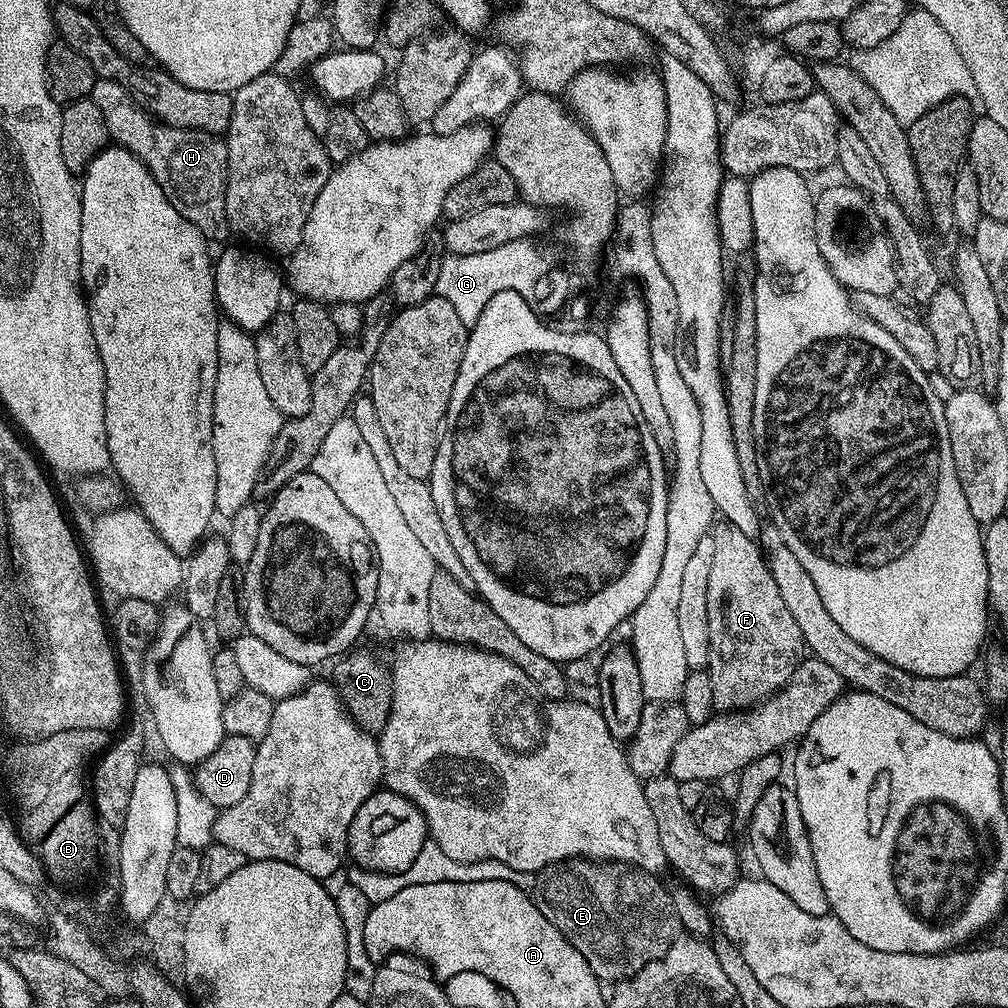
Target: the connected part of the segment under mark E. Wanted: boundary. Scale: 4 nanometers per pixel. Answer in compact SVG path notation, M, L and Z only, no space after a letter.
M577 858L574 860L559 860L557 864L550 864L543 868L542 871L535 877L534 888L536 884L536 892L534 891L534 899L538 910L544 915L551 924L570 941L574 946L574 950L578 950L580 959L585 960L590 966L590 970L594 970L594 974L601 982L619 982L627 977L632 976L638 970L642 970L650 962L660 960L666 950L670 950L670 946L682 935L680 919L678 918L678 910L674 910L674 902L672 901L672 892L669 889L664 889L659 884L657 877L650 872L643 872L641 868L633 868L630 864L618 864L615 862L596 863L591 860Z

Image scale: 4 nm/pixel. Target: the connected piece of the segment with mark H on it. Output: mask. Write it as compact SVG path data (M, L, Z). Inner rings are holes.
M97 79L92 87L90 99L98 110L102 110L102 118L106 122L109 137L119 147L130 150L150 170L150 174L162 186L166 198L189 222L204 235L205 240L215 242L230 229L226 218L226 186L228 185L228 145L219 135L211 132L199 132L197 128L175 128L150 115L118 82Z

